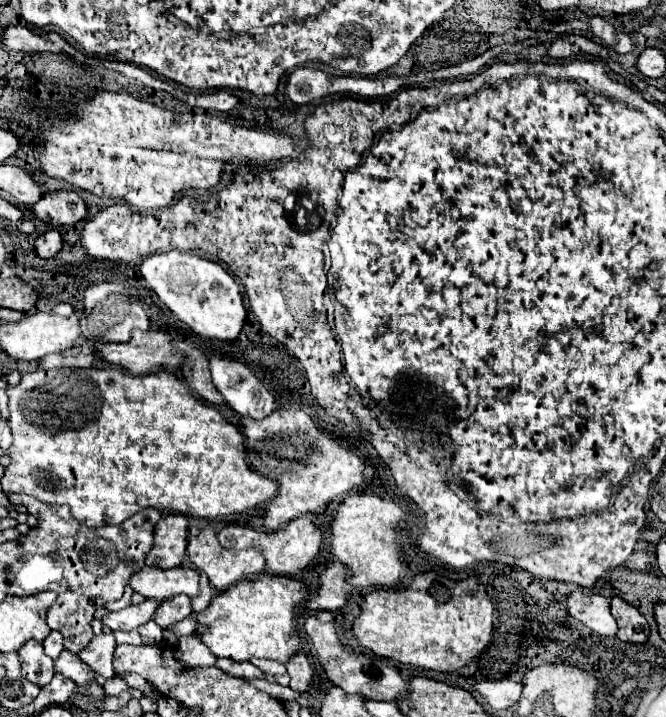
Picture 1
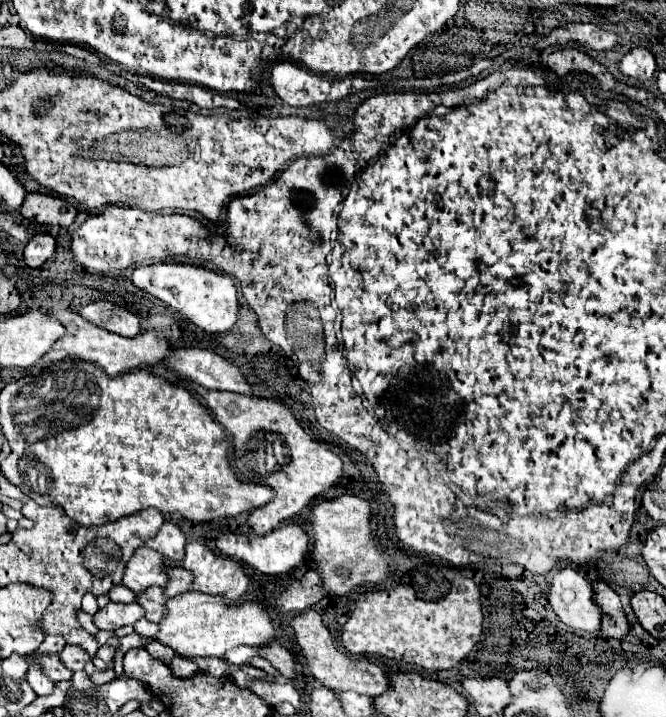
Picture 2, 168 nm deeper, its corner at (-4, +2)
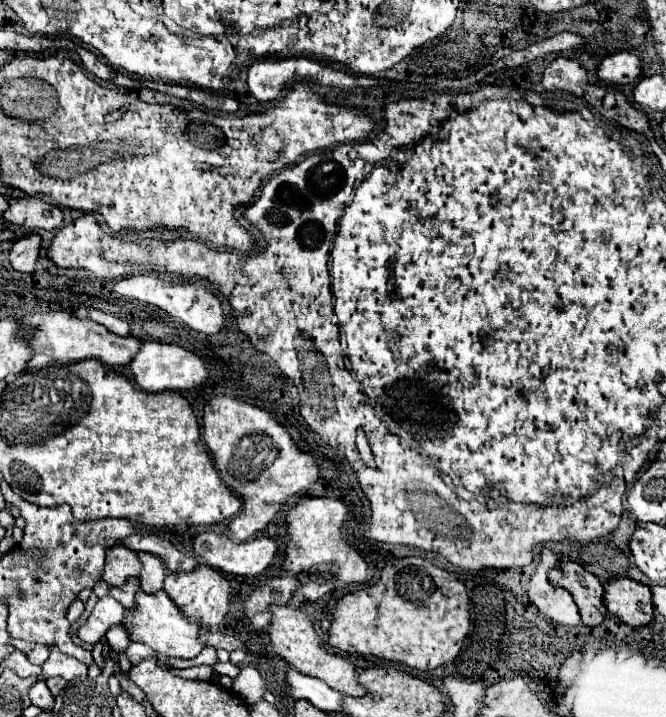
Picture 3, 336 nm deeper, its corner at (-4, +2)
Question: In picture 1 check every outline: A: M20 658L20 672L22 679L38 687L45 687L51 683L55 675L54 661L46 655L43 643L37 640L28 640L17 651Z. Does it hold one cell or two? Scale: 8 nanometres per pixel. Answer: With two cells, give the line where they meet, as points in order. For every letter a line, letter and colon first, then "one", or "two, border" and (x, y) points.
A: one

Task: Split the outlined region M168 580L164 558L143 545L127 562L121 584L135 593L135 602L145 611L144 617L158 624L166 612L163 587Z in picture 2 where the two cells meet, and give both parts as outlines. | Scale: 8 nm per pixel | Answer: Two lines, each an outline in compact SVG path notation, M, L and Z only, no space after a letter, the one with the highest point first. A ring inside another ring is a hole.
M143 545L133 553L123 571L121 584L137 594L148 590L149 586L164 587L169 577L166 561L161 554Z
M149 586L145 592L135 594L135 602L145 611L144 617L151 623L158 624L165 615L166 597L161 586Z

